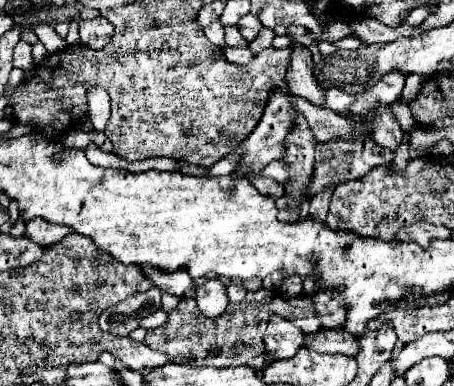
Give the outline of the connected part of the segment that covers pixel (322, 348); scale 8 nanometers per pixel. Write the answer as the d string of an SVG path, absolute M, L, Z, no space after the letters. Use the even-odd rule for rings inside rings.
M320 328L314 334L306 334L304 346L324 354L346 354L346 356L356 356L360 350L356 338L342 328Z

